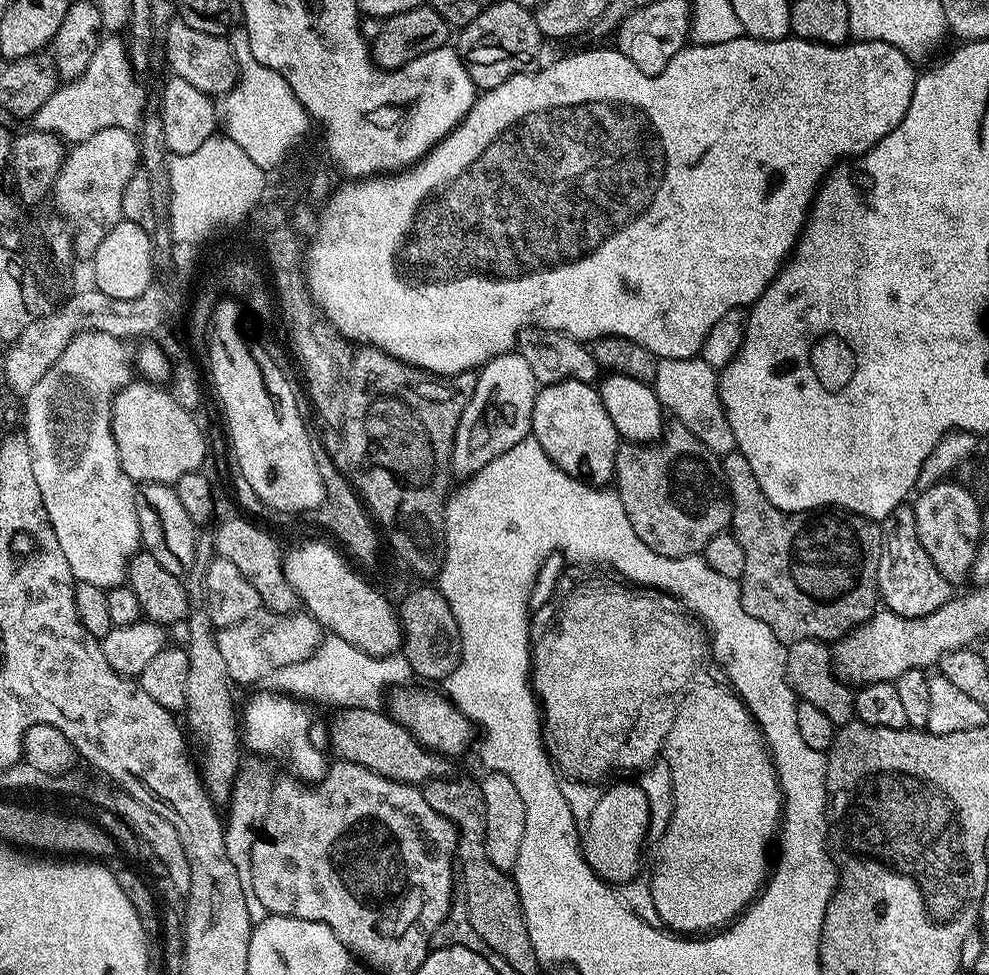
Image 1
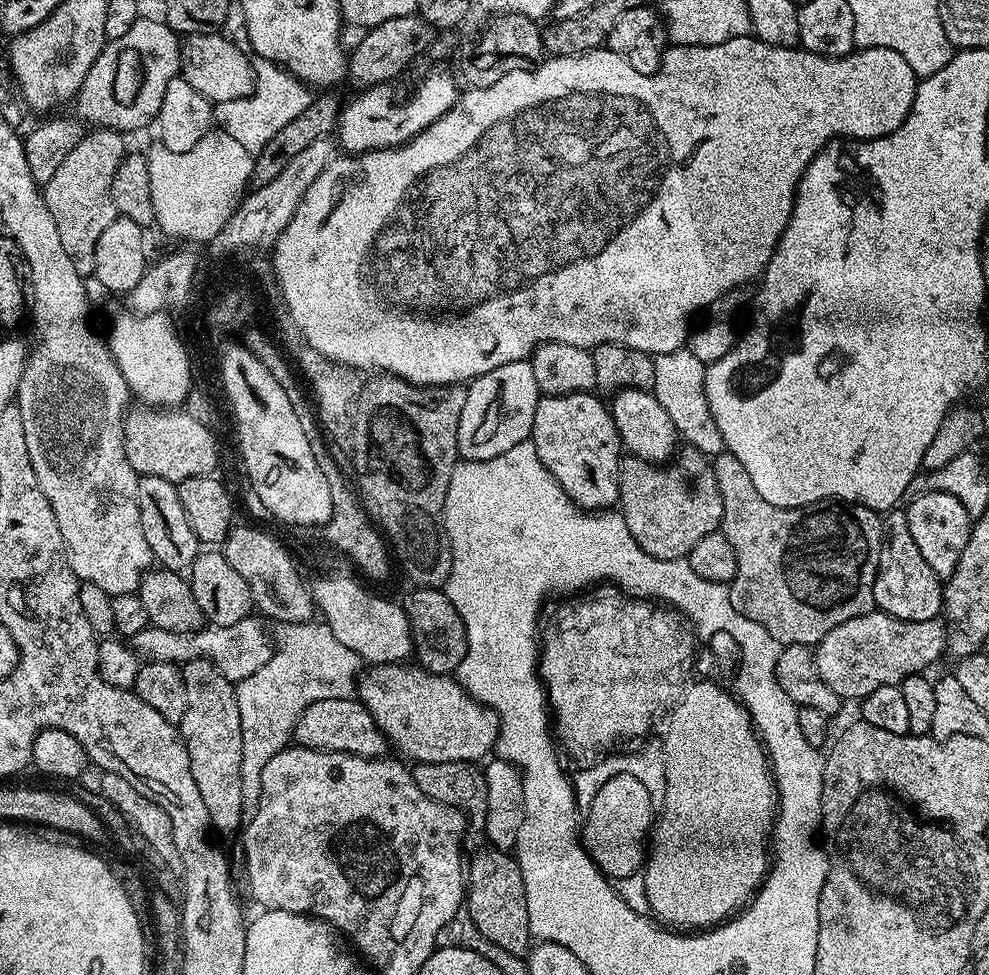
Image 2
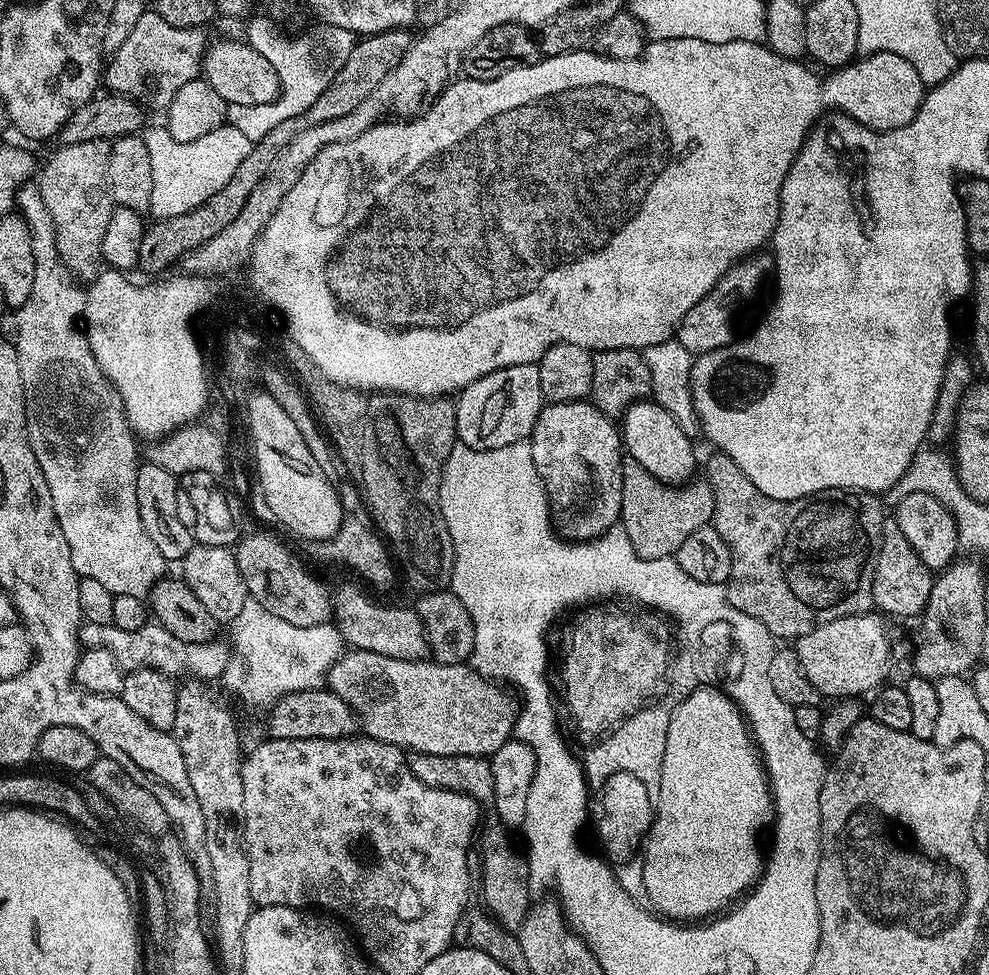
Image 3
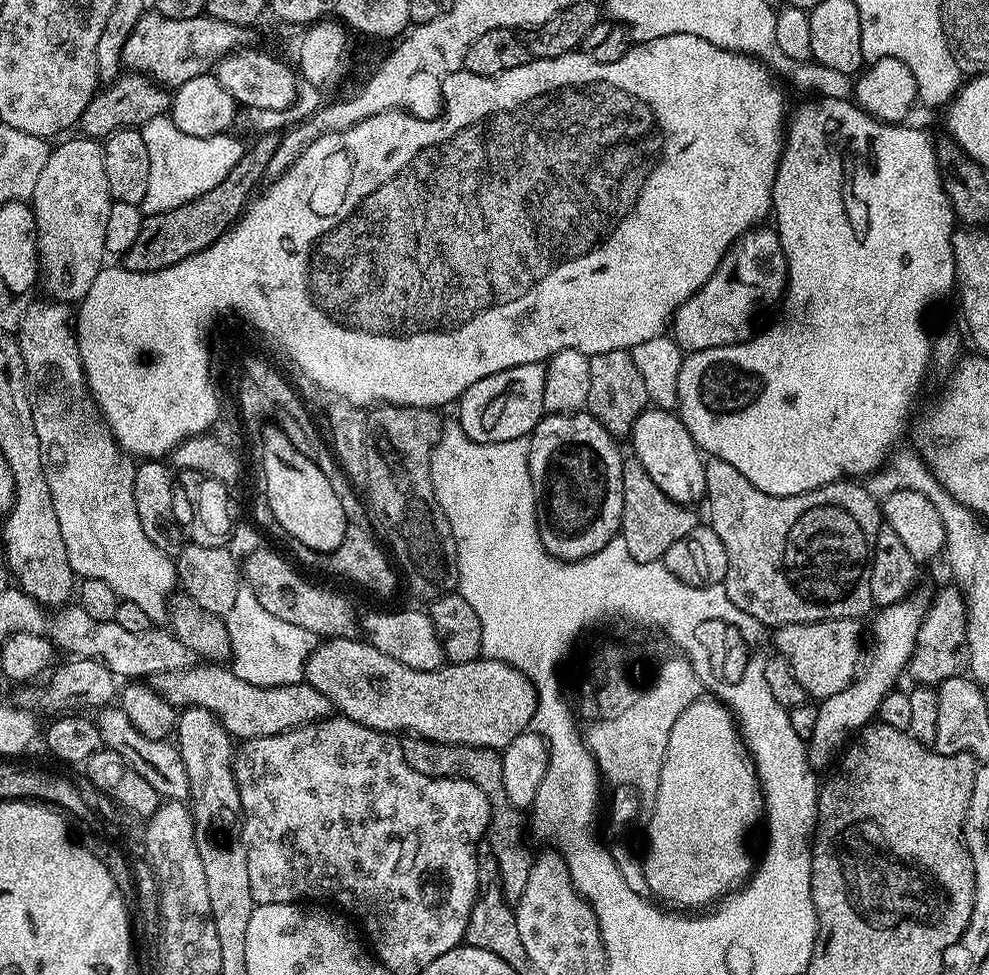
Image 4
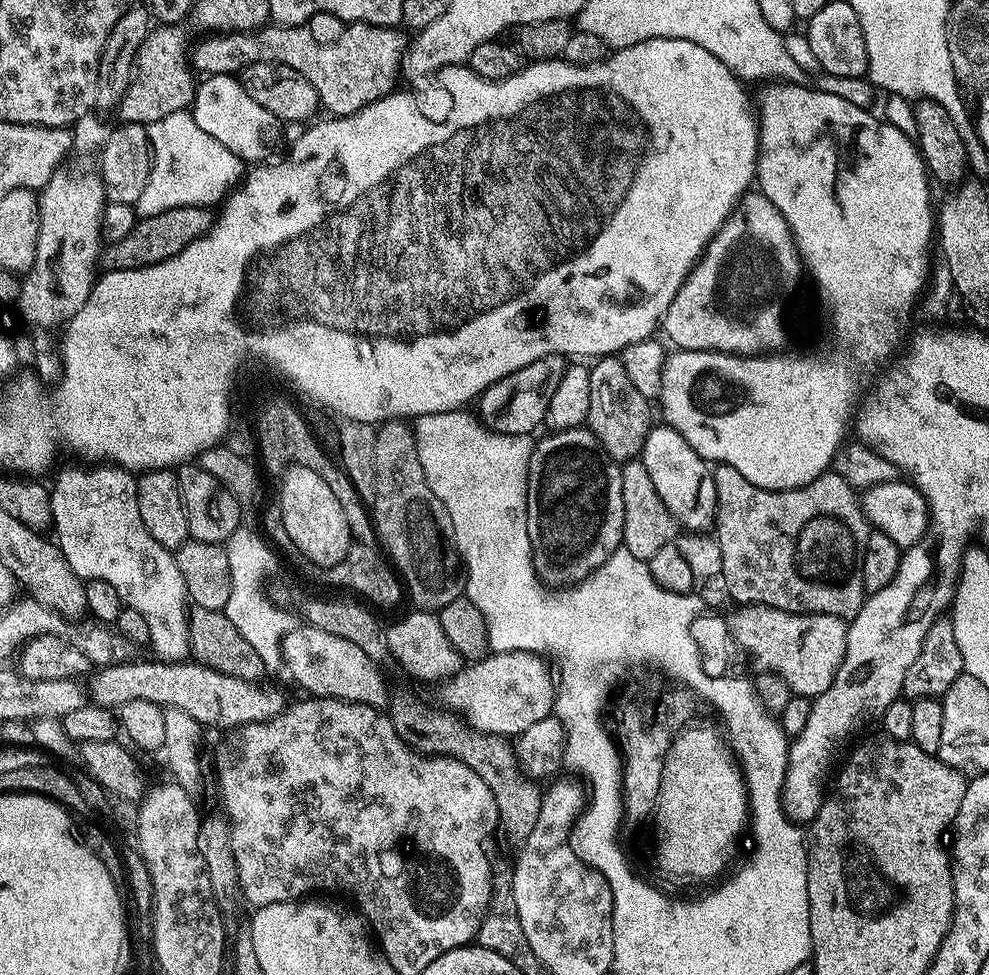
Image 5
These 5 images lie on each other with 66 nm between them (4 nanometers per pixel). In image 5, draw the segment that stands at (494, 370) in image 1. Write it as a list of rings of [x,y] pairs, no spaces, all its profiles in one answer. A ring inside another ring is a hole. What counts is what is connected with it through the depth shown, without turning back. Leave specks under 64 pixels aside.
[[[547,356],[530,362],[530,366],[522,366],[522,370],[514,370],[514,374],[494,382],[478,397],[479,422],[487,431],[498,434],[527,436],[535,433],[535,428],[544,424],[544,415],[550,406],[550,398],[558,388],[565,367],[565,357]]]

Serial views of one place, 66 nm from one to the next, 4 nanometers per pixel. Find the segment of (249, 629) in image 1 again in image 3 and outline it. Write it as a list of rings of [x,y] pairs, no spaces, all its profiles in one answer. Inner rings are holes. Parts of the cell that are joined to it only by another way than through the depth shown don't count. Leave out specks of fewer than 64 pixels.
[[[149,622],[142,630],[118,630],[118,626],[110,624],[80,625],[80,643],[85,649],[105,648],[114,654],[124,672],[133,672],[143,668],[156,668],[162,674],[173,678],[192,677],[200,681],[219,681],[228,671],[230,648],[223,639],[207,640],[206,642],[182,642],[182,638],[174,638],[170,630],[162,625]]]

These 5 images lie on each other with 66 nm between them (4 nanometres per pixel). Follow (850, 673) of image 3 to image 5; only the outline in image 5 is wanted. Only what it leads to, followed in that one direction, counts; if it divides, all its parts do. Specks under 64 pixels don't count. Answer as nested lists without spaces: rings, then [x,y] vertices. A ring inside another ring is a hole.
[[[754,604],[743,609],[742,615],[742,644],[745,649],[752,651],[756,659],[757,669],[766,672],[776,672],[790,686],[797,696],[815,698],[822,695],[834,682],[838,668],[842,666],[848,642],[848,624],[839,616],[814,614],[803,616],[800,612],[787,612],[777,608],[767,608],[764,604]]]

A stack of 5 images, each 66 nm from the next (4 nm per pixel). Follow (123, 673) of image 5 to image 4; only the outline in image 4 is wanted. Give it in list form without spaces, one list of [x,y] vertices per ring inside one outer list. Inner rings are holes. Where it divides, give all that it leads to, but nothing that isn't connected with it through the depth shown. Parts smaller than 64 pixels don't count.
[[[200,662],[193,667],[183,668],[177,672],[162,672],[151,677],[150,683],[156,689],[157,694],[177,709],[198,707],[216,716],[229,735],[240,742],[289,732],[292,728],[301,728],[303,724],[313,724],[316,720],[327,720],[334,712],[330,698],[326,698],[326,694],[314,690],[314,686],[310,686],[307,682],[263,688],[238,678],[232,672],[231,667],[221,666],[216,662]]]

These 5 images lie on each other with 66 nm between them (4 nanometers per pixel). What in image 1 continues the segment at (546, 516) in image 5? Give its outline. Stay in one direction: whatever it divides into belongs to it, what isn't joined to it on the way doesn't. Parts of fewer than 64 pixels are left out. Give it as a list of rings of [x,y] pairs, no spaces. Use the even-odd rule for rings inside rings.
[[[563,380],[557,384],[543,385],[536,394],[530,436],[566,474],[593,486],[607,485],[616,475],[616,451],[620,449],[622,437],[618,434],[614,422],[610,422],[606,406],[602,406],[599,387],[577,380]]]

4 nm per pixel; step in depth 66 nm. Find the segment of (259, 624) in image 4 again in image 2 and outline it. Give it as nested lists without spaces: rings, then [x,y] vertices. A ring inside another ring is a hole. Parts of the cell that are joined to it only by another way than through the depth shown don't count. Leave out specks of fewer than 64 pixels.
[[[290,624],[283,631],[280,645],[275,645],[266,666],[235,685],[242,730],[242,798],[248,806],[255,805],[258,799],[266,762],[289,743],[298,713],[322,698],[351,697],[357,691],[362,671],[360,656],[354,650],[346,650],[327,624]]]

